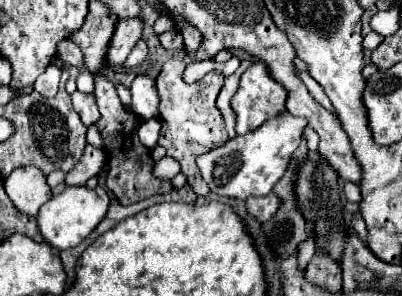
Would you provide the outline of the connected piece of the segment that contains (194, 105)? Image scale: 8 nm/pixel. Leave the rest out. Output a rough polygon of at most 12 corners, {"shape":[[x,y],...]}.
{"shape":[[164,62],[158,146],[180,162],[198,196],[210,188],[196,158],[228,140],[210,72],[182,80],[182,62]]}

